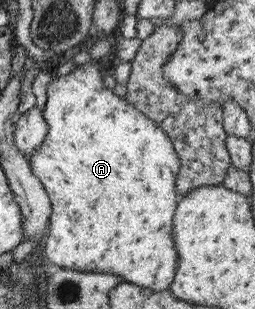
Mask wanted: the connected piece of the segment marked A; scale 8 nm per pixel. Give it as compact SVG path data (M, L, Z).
M99 61L85 62L76 66L66 75L57 76L46 87L46 102L41 113L48 125L48 130L44 140L30 153L27 159L31 174L41 182L50 201L49 223L42 243L43 255L61 269L110 273L122 277L123 282L132 283L134 286L151 291L161 291L169 287L178 262L172 236L172 219L179 198L174 187L176 175L179 172L180 159L172 146L172 141L155 122L130 106L125 98L117 96L103 84L102 69Z

